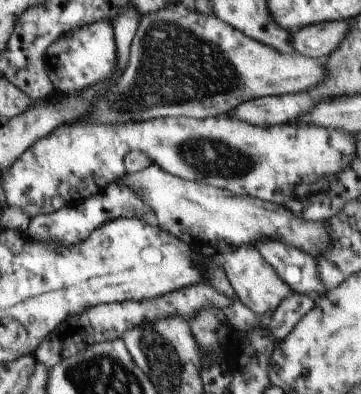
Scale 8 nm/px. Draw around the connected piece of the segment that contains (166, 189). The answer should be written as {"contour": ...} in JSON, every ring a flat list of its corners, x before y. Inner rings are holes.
{"contour":[[155,164,147,165,135,173,123,173,115,179,115,183,129,187,153,211,158,228,191,247,207,245,207,253,204,253,207,256,217,257,227,253,229,247,239,245,254,247,261,239,279,239,302,253,318,257,323,249,327,249,327,243,331,243,323,220,303,221,297,219,284,205,237,197,223,189,215,189,210,184,175,177]]}

